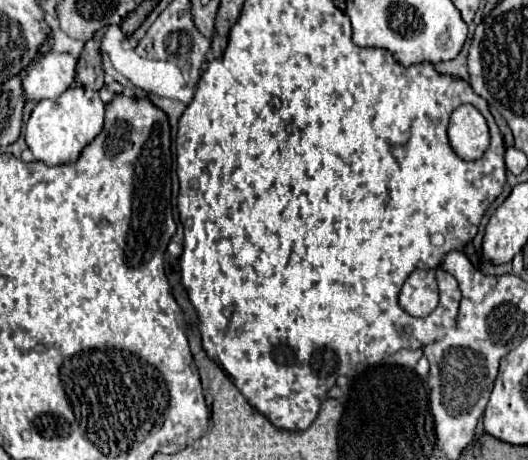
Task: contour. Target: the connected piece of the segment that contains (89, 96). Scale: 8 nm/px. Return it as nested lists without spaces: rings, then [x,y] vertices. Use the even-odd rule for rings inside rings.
[[[71,85],[59,99],[43,99],[35,105],[27,125],[25,125],[25,141],[33,151],[37,161],[47,165],[71,163],[79,157],[83,147],[87,147],[103,129],[103,113],[105,103],[99,97],[99,91],[87,89],[83,85]]]

